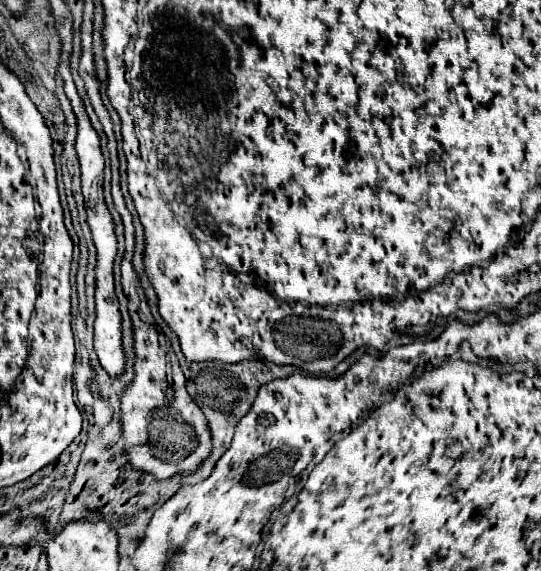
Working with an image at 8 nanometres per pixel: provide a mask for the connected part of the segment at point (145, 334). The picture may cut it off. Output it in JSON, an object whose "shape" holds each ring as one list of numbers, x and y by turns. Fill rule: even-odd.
{"shape":[[114,156,112,162,112,198,116,204,116,210,122,216,124,222,124,234,126,234,126,254,122,262,122,286,128,296,128,308,134,324,134,348,136,348,136,376,132,380,132,386,122,396,122,410,120,418,124,420,124,448,126,456,132,462,136,470,144,470,158,480,172,478,176,474,190,476,200,468,200,464,210,456,212,452,212,434,208,428,208,422,198,408,198,404,190,398,186,392,186,378,180,370,178,358,172,350,172,346,162,340,162,334,150,314,148,298,144,288,140,286,138,274,132,266,134,256,134,224,132,216,124,204,124,196,120,192,120,162,118,156]]}

